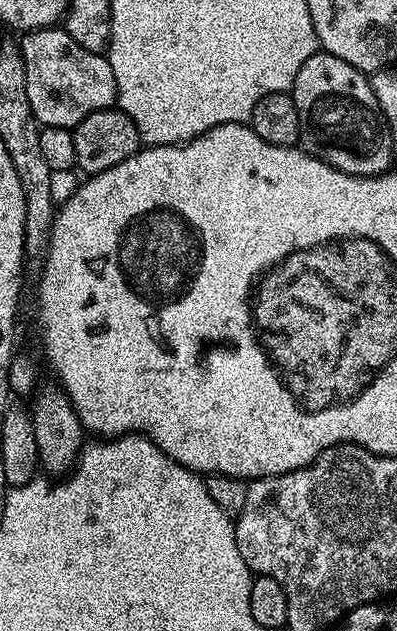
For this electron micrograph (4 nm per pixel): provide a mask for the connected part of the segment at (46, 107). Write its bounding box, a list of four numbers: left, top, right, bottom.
[18,27,116,129]

